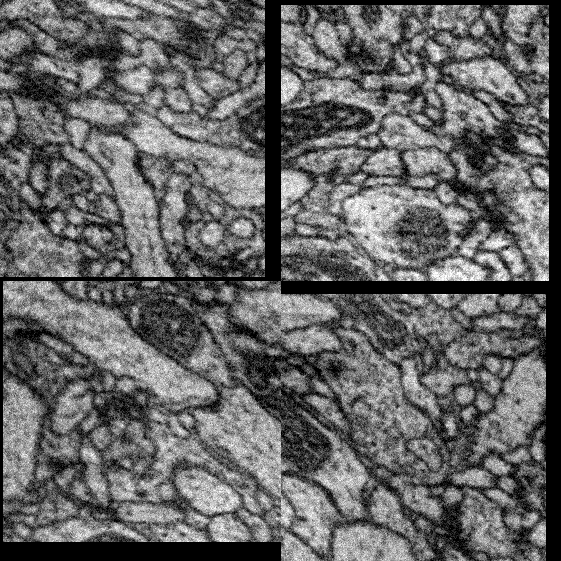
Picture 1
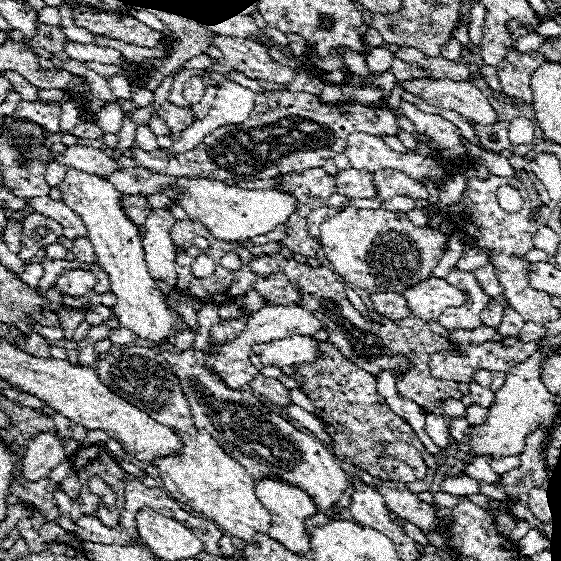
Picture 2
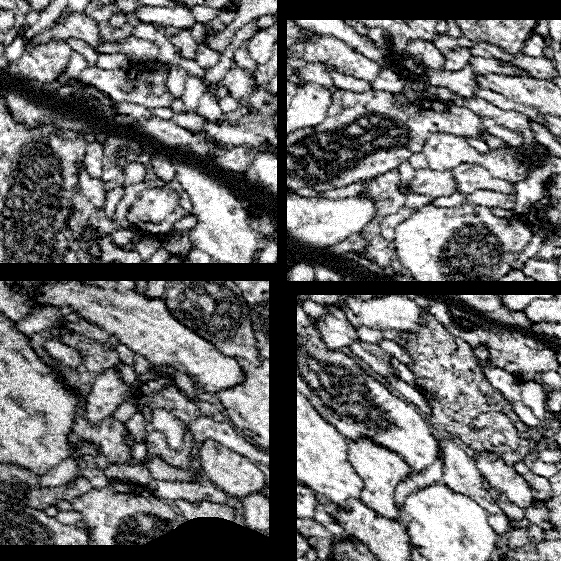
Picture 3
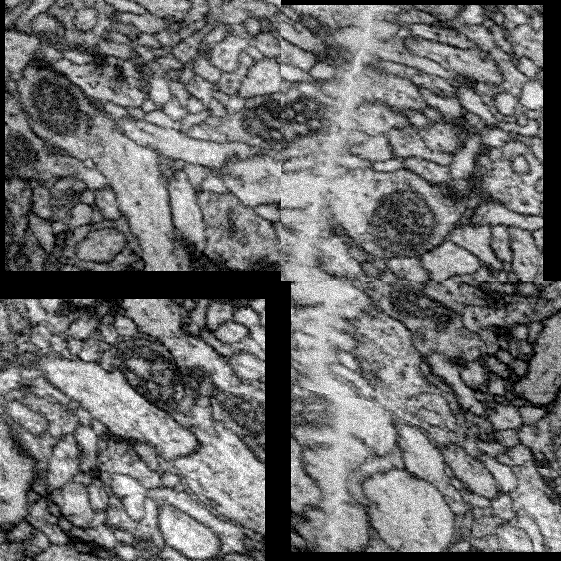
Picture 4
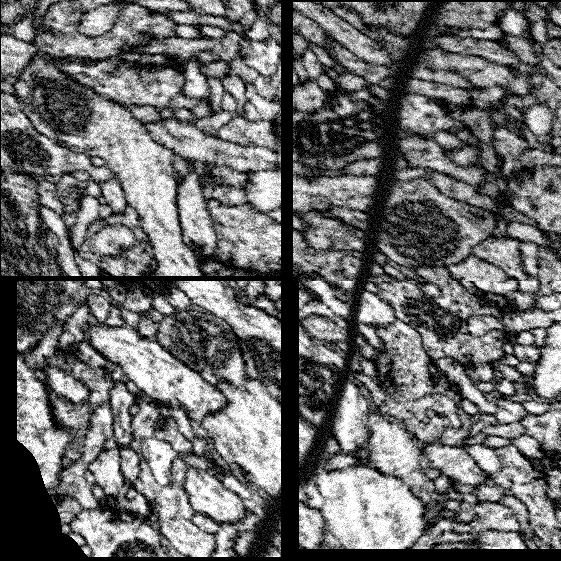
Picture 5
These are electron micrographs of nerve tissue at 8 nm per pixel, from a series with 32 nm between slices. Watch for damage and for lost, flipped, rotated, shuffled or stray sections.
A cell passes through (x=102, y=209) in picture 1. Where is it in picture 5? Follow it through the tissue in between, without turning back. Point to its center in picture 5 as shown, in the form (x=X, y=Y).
(x=113, y=193)

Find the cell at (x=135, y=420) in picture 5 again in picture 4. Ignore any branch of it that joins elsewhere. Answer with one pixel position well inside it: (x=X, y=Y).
(x=120, y=458)

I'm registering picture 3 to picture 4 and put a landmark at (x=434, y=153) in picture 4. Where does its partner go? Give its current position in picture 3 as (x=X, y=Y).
(x=502, y=182)

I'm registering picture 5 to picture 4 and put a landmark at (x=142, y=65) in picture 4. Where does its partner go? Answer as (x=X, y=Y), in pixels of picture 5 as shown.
(x=177, y=59)

